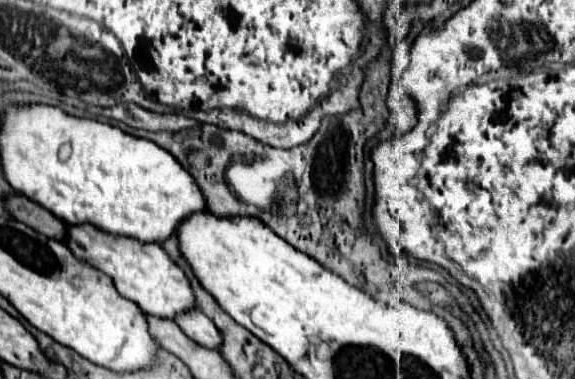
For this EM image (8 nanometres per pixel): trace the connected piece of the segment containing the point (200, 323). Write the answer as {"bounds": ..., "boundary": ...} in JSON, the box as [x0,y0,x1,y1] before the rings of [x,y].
{"bounds":[175,310,223,350],"boundary":[[[191,310],[187,314],[177,316],[175,322],[199,346],[209,348],[209,350],[219,350],[223,346],[223,336],[219,334],[219,330],[215,328],[215,324],[203,312]]]}

